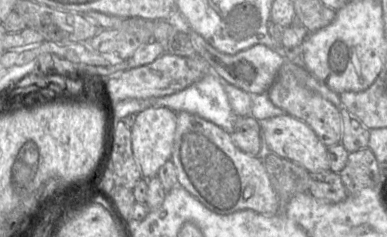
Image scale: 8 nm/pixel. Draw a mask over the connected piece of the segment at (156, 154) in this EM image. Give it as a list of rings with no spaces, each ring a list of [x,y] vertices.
[[[149,107],[136,116],[131,128],[132,149],[145,179],[156,176],[160,167],[171,159],[176,114],[166,107]]]

